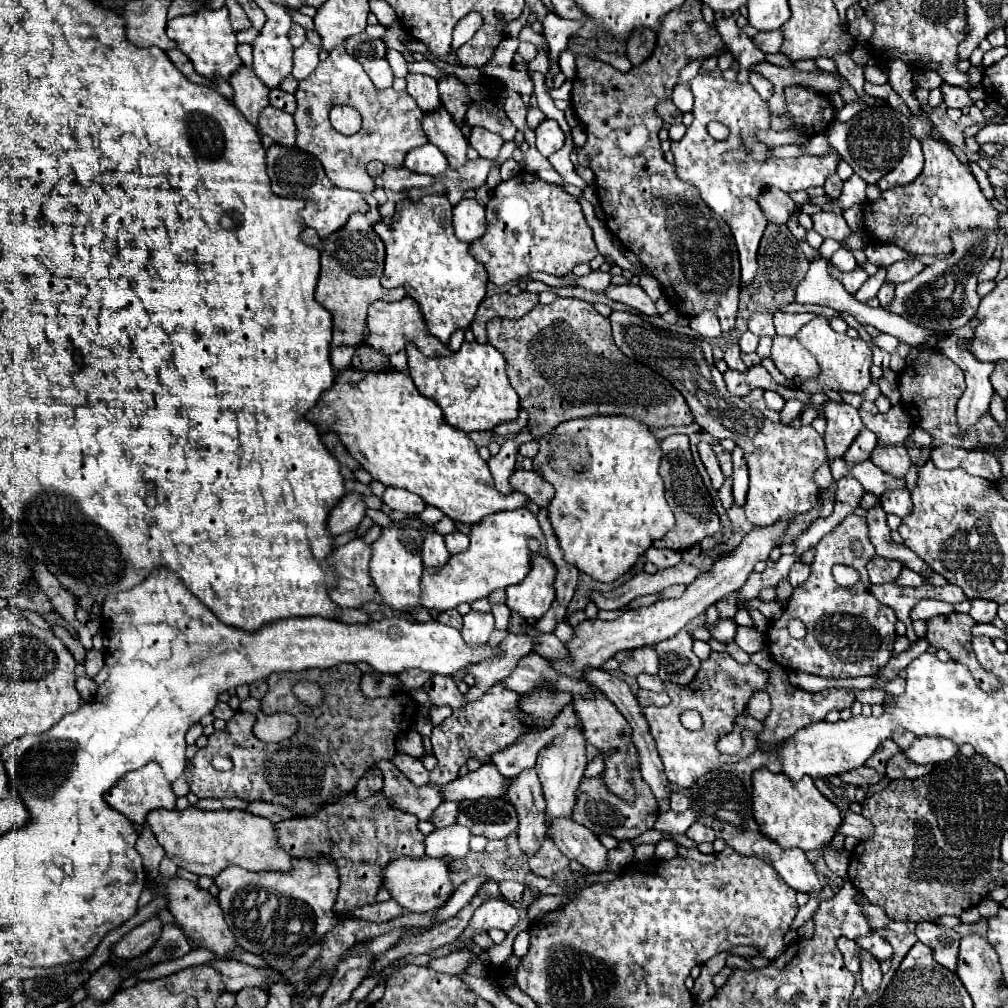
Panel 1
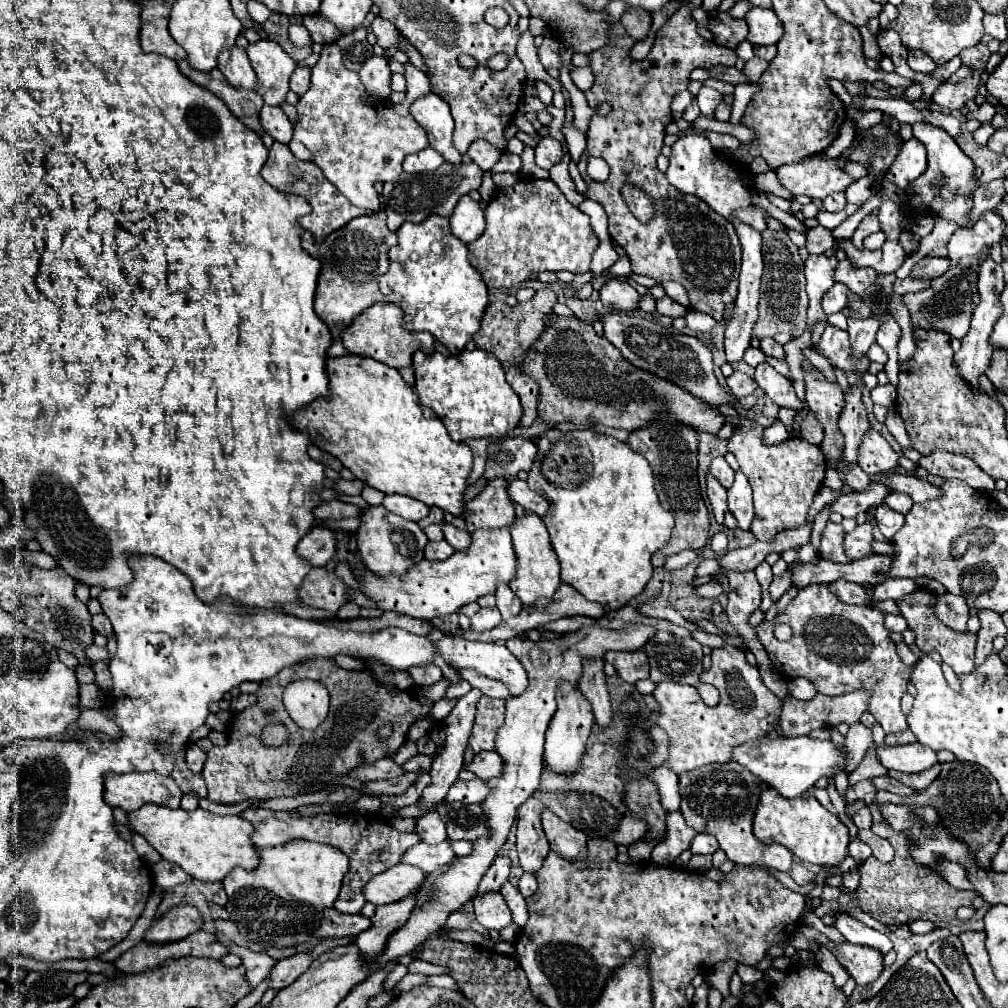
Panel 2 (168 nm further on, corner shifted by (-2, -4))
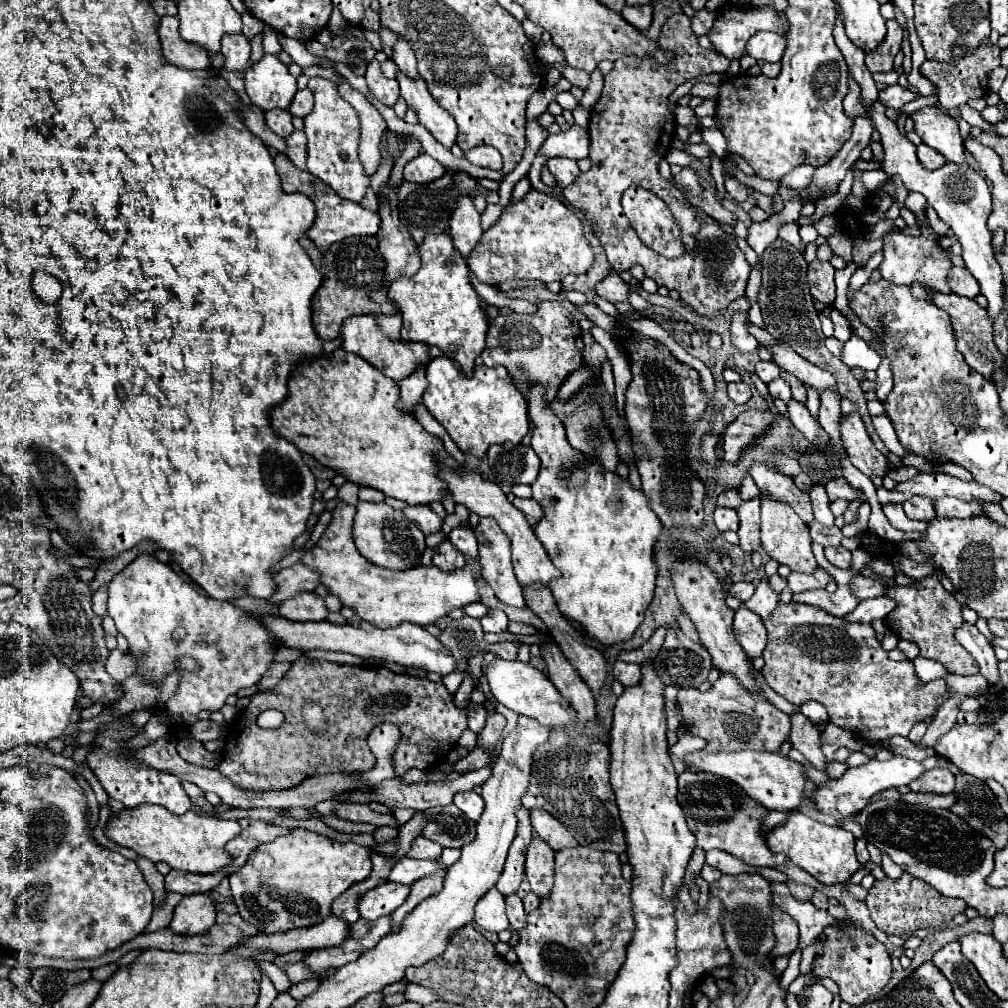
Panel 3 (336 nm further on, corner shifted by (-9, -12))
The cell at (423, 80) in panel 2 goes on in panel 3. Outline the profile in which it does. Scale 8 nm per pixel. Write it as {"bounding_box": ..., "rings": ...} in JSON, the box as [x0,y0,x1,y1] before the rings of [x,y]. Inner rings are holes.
{"bounding_box":[393,36,419,78],"rings":[[[397,36],[397,42],[395,42],[395,46],[393,46],[393,62],[395,62],[397,68],[399,68],[401,72],[405,72],[407,76],[411,76],[411,78],[419,76],[419,74],[417,74],[415,52],[413,52],[413,48],[409,46],[409,42],[407,42],[405,38],[401,38],[401,36]]]}

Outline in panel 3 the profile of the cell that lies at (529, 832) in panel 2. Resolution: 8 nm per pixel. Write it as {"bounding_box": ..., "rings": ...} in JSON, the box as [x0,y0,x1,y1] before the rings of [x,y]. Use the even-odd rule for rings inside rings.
{"bounding_box":[525,836,553,900],"rings":[[[535,836],[531,840],[531,846],[527,850],[525,876],[531,882],[531,890],[541,900],[551,894],[551,888],[553,888],[553,850],[539,836]]]}

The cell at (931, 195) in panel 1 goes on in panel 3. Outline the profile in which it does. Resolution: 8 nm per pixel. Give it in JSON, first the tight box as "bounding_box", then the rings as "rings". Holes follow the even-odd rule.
{"bounding_box":[911,106,965,162],"rings":[[[927,106],[913,112],[911,120],[923,144],[935,148],[951,162],[965,160],[965,148],[959,136],[959,126],[949,112],[941,110],[939,106]]]}

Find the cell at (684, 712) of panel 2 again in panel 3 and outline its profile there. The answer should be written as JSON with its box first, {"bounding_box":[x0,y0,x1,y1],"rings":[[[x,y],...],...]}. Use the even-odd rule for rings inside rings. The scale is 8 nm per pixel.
{"bounding_box":[677,674,791,752],"rings":[[[721,674],[719,680],[705,692],[697,688],[683,688],[677,696],[683,722],[689,732],[705,738],[709,752],[733,752],[733,750],[769,750],[779,752],[781,744],[789,740],[791,718],[775,708],[761,694],[749,694],[733,674]],[[745,736],[745,740],[741,738]]]}

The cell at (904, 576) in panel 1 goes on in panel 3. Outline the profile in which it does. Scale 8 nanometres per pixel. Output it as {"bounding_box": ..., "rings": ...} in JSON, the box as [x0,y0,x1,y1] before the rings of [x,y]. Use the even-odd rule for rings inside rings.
{"bounding_box":[845,596,895,624],"rings":[[[877,596],[877,598],[869,598],[869,600],[859,602],[853,612],[845,614],[845,620],[871,624],[877,618],[885,618],[893,608],[895,608],[895,600],[891,600],[887,596]]]}

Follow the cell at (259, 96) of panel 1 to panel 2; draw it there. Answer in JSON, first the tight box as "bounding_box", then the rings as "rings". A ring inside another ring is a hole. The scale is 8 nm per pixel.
{"bounding_box":[218,46,258,90],"rings":[[[234,46],[230,50],[224,50],[220,54],[218,68],[234,88],[256,90],[256,86],[258,86],[256,74],[250,66],[250,60],[248,60],[246,52],[242,52],[238,46]]]}

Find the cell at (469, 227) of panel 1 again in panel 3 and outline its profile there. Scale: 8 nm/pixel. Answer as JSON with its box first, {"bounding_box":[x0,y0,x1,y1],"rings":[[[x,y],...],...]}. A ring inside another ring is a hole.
{"bounding_box":[449,196,481,258],"rings":[[[469,196],[459,198],[457,206],[453,210],[453,218],[449,220],[449,236],[453,240],[453,246],[459,250],[463,258],[469,256],[469,252],[475,248],[477,240],[481,238],[481,214],[475,210]]]}

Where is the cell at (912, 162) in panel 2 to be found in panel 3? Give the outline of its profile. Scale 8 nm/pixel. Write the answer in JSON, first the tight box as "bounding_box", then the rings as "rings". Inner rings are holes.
{"bounding_box":[917,144,947,170],"rings":[[[927,144],[917,146],[917,156],[919,156],[921,164],[925,164],[925,168],[929,168],[929,170],[937,170],[937,168],[941,168],[947,162],[945,156],[941,156],[937,150],[929,148]]]}

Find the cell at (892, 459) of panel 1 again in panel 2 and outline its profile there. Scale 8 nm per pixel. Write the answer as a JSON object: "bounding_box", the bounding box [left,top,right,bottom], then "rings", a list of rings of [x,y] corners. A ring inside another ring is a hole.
{"bounding_box":[858,430,898,474],"rings":[[[868,430],[858,450],[858,464],[862,470],[866,470],[866,474],[888,472],[898,468],[898,454],[892,450],[892,446],[880,432]]]}

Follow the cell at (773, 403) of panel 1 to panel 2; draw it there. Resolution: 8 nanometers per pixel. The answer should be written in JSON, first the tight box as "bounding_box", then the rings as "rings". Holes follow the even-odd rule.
{"bounding_box":[754,362,804,410],"rings":[[[762,362],[756,366],[754,380],[766,392],[766,396],[780,408],[796,408],[796,410],[804,408],[804,404],[796,398],[790,380],[778,374],[768,362]]]}

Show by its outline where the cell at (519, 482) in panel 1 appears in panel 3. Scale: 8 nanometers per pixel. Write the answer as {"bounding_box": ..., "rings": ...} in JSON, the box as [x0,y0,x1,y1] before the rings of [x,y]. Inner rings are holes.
{"bounding_box":[513,498,543,526],"rings":[[[515,498],[513,500],[513,506],[517,506],[523,514],[525,514],[525,518],[527,518],[527,522],[531,524],[531,526],[535,526],[539,520],[541,520],[541,516],[543,516],[543,510],[541,510],[541,506],[531,498],[531,500],[521,500],[521,498]]]}

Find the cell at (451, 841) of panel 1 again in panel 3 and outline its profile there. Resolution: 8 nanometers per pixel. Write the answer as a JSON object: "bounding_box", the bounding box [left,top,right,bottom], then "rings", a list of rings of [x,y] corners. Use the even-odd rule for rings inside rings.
{"bounding_box":[385,856,439,886],"rings":[[[403,856],[393,864],[393,868],[385,880],[403,882],[405,886],[409,886],[411,882],[415,882],[427,874],[435,874],[437,870],[439,870],[439,866],[435,860],[413,860],[413,858]]]}

